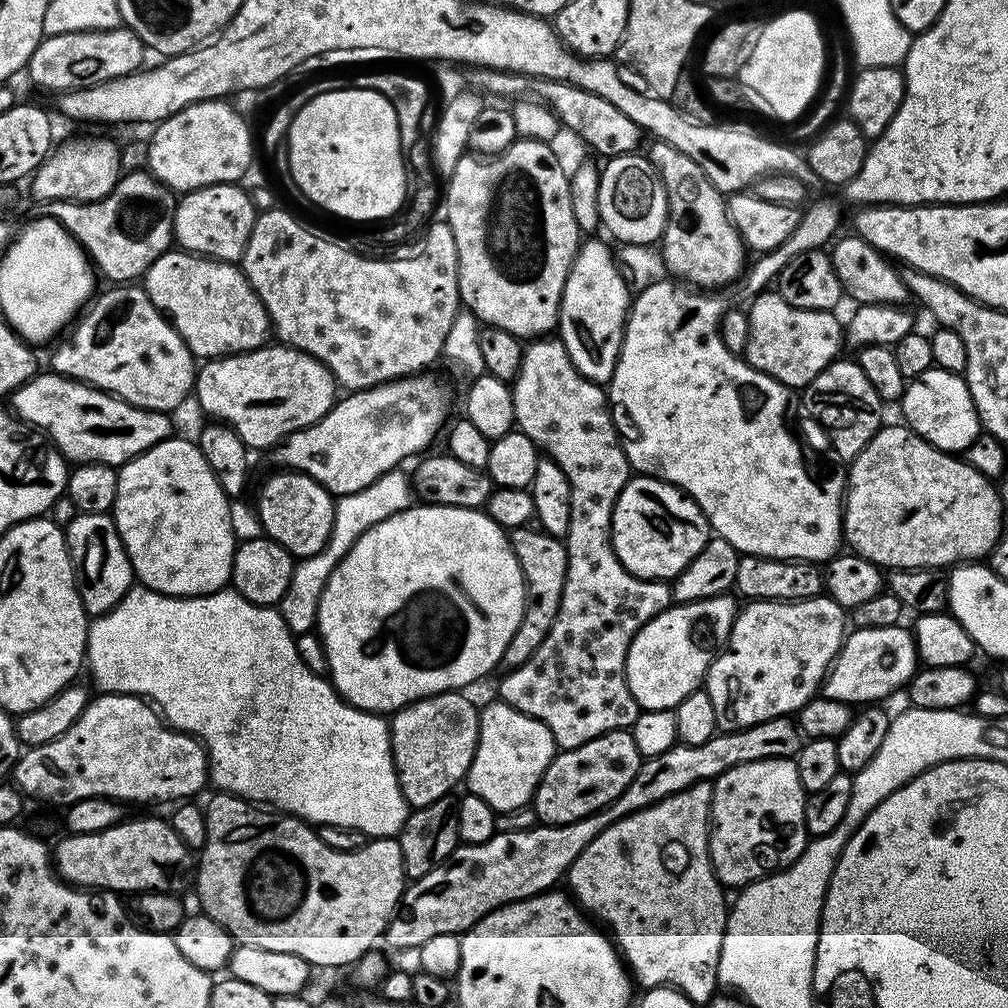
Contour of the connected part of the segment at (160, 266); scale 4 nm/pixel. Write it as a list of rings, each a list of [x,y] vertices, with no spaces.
[[[178,248],[169,250],[160,255],[144,272],[142,287],[156,308],[168,316],[176,332],[197,358],[235,356],[242,352],[252,352],[269,343],[270,321],[265,306],[256,291],[249,286],[243,269],[231,261],[198,256]]]

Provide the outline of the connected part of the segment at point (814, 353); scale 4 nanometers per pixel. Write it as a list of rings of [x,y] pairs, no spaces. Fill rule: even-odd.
[[[765,290],[746,308],[750,338],[742,353],[748,365],[793,390],[802,390],[826,366],[841,355],[840,344],[845,343],[842,320],[835,311],[802,310],[790,306],[775,290]]]

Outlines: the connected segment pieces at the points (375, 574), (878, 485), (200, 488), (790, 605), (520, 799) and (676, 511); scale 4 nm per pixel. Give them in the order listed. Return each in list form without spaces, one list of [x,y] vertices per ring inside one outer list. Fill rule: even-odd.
[[[429,502],[417,504],[402,509],[400,513],[366,530],[354,542],[351,550],[334,566],[318,602],[314,632],[324,648],[327,660],[326,672],[330,677],[330,683],[341,700],[353,704],[355,708],[360,708],[364,712],[395,714],[407,704],[413,704],[415,700],[424,700],[427,696],[436,696],[440,692],[464,690],[467,684],[482,679],[492,667],[496,668],[501,663],[503,652],[522,622],[525,602],[524,576],[512,549],[509,533],[496,524],[487,511],[480,508],[456,508],[454,505]]]
[[[903,423],[890,424],[879,428],[871,442],[856,455],[856,459],[851,461],[850,467],[847,469],[846,499],[842,505],[844,513],[843,543],[847,547],[849,544],[852,547],[849,549],[855,555],[880,565],[881,569],[884,570],[895,570],[897,568],[938,568],[944,570],[949,566],[959,566],[965,562],[976,562],[987,557],[992,549],[996,547],[1002,533],[1005,531],[1004,508],[1006,508],[1006,504],[1000,498],[997,485],[988,477],[978,474],[978,470],[971,468],[967,459],[957,458],[955,455],[940,451],[933,444],[927,444],[917,432],[913,432],[911,428]]]
[[[169,438],[162,441],[161,444],[155,444],[150,450],[146,450],[140,456],[135,456],[135,458],[129,460],[127,464],[119,465],[118,494],[116,495],[116,504],[111,510],[111,515],[116,521],[116,529],[122,538],[124,549],[132,563],[135,579],[143,587],[151,588],[154,592],[160,592],[163,596],[178,596],[181,598],[186,596],[209,596],[212,592],[227,589],[232,578],[232,563],[234,562],[238,536],[232,533],[232,512],[228,509],[230,497],[219,484],[214,470],[207,464],[198,444],[191,439],[190,441],[176,439]]]
[[[821,594],[812,600],[794,600],[791,602],[785,602],[783,600],[753,600],[745,603],[745,605],[745,608],[743,605],[737,611],[736,621],[730,630],[728,639],[723,645],[722,651],[713,660],[712,665],[708,667],[708,675],[706,677],[706,691],[710,702],[714,702],[716,723],[724,730],[749,728],[754,724],[764,723],[775,716],[787,717],[789,714],[799,713],[800,709],[821,691],[822,685],[836,659],[836,655],[840,653],[840,646],[846,639],[845,609],[840,608],[838,602],[834,602],[832,597],[827,594]]]
[[[495,702],[479,709],[480,733],[472,765],[466,777],[467,791],[482,798],[495,812],[513,812],[531,805],[536,787],[546,774],[558,749],[550,730],[534,718],[514,710],[506,703]]]
[[[636,474],[618,494],[612,515],[612,548],[622,566],[643,580],[671,582],[707,546],[708,519],[683,488],[652,474]]]

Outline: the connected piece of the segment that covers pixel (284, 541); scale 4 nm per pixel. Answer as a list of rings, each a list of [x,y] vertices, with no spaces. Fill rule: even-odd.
[[[279,471],[261,486],[260,497],[256,500],[256,512],[264,527],[261,528],[263,535],[281,544],[293,557],[303,558],[318,554],[330,538],[335,518],[334,497],[304,472]]]

